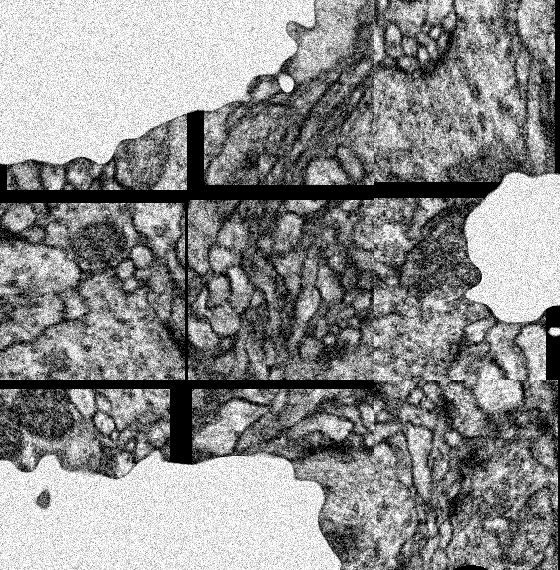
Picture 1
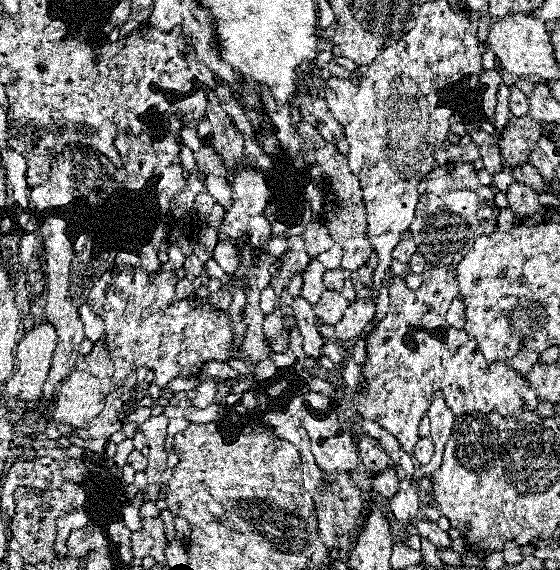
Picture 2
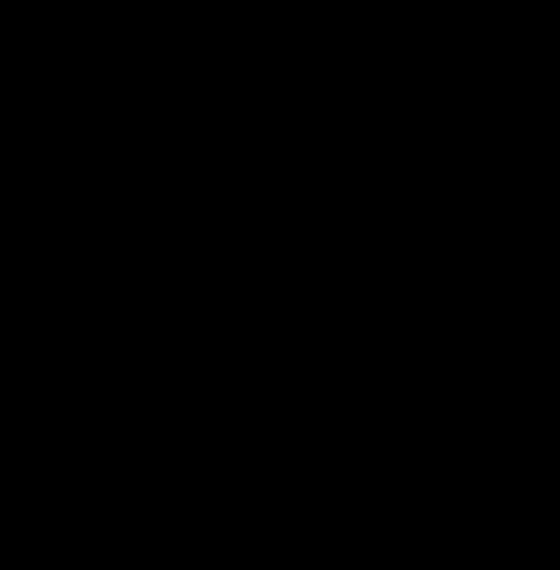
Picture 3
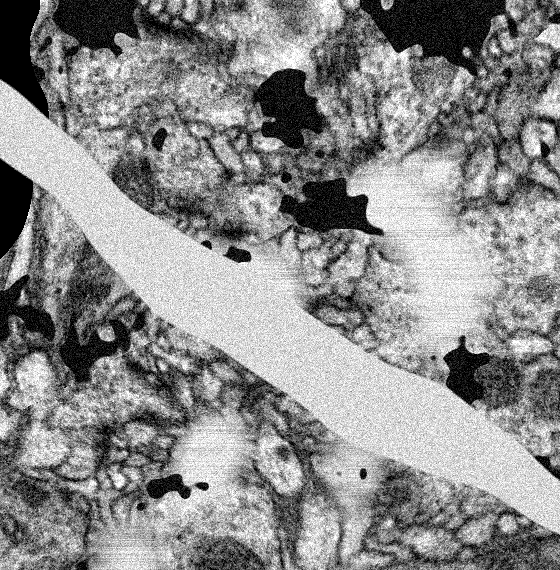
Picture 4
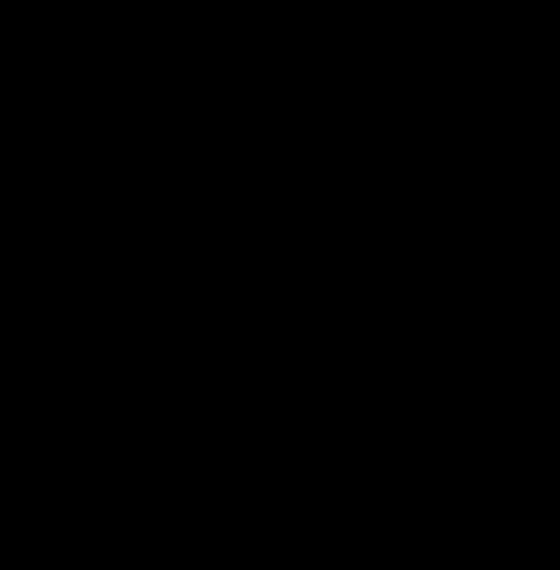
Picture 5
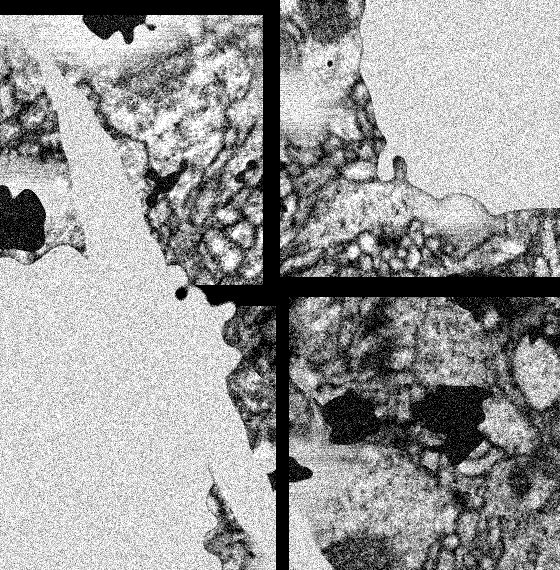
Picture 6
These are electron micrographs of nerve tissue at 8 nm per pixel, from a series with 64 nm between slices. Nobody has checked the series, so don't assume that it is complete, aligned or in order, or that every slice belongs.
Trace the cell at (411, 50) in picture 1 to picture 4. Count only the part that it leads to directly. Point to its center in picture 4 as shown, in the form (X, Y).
(173, 5)

